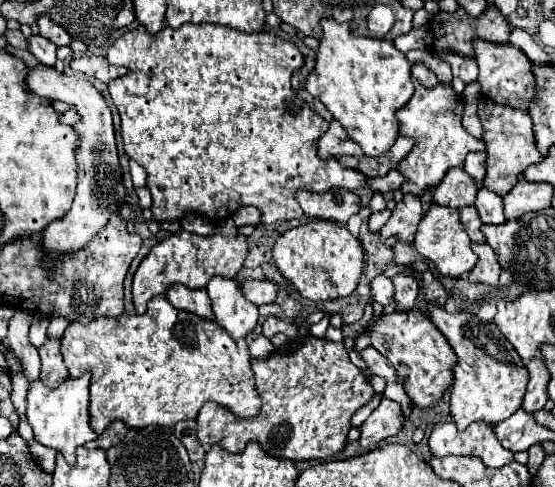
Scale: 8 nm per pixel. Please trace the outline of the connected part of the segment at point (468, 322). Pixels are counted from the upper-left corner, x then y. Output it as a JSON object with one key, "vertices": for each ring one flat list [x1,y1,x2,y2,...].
{"vertices":[[429,306,429,318,447,338,457,354,453,368,455,380,451,386,451,418,459,430,465,430,471,422,483,420,489,426,509,418,521,408,527,388,527,368,513,346,505,340,493,322,481,322,475,314,445,312,439,306]]}

